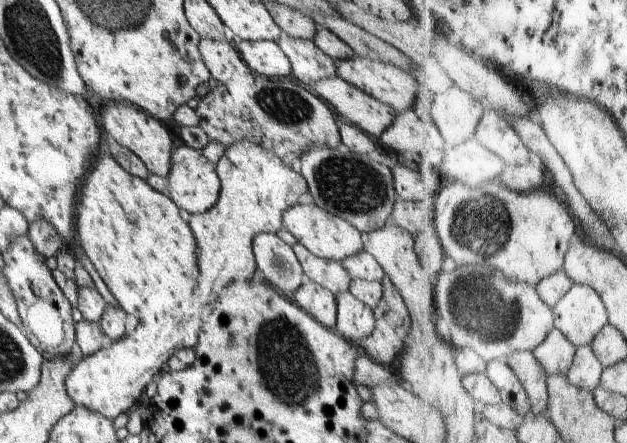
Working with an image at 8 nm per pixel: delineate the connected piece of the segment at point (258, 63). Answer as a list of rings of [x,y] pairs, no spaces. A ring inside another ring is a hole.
[[[237,40],[234,47],[252,72],[269,79],[291,75],[291,62],[277,41]]]

